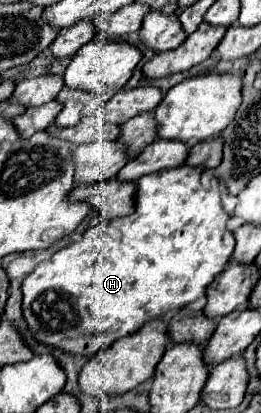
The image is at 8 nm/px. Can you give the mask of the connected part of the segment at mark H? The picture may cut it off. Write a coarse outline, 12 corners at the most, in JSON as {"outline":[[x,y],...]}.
{"outline":[[142,176],[22,282],[34,340],[90,358],[202,298],[218,180]]}

